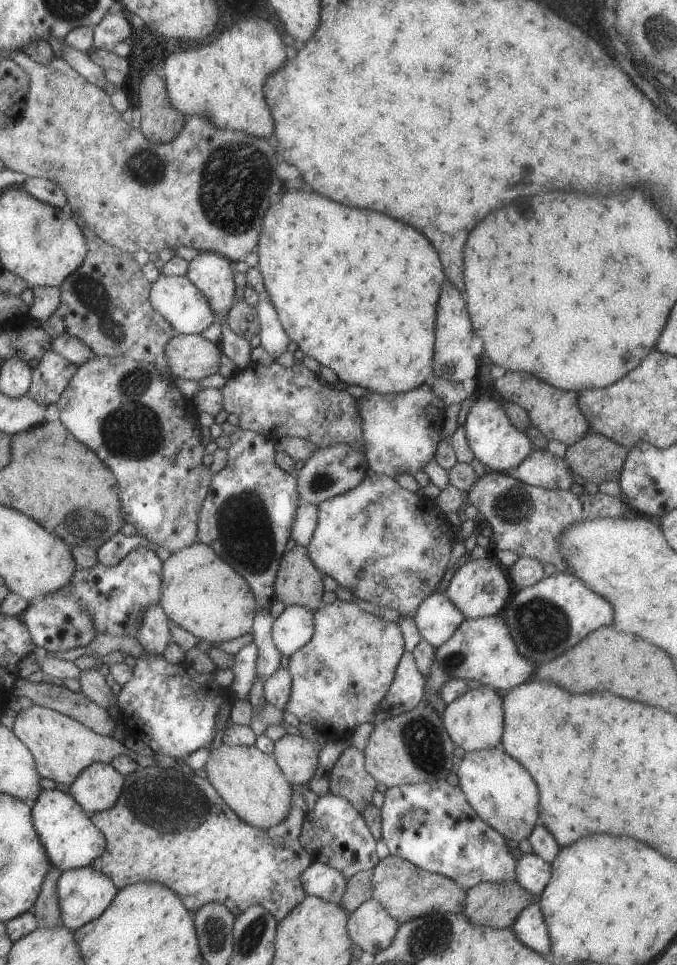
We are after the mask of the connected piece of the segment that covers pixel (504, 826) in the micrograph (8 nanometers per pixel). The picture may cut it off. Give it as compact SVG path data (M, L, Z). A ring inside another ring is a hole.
M498 746L468 751L456 767L459 785L476 814L505 838L526 840L540 822L538 786L528 770Z

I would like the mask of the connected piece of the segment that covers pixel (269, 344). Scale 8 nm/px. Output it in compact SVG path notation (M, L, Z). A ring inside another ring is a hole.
M260 300L256 308L257 332L261 336L261 346L277 359L288 350L290 337L286 334L272 302Z

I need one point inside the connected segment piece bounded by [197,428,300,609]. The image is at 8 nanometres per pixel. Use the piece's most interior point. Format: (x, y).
(246, 518)

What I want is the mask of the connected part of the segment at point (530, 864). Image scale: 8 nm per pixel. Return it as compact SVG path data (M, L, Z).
M524 854L517 860L517 881L535 899L544 892L551 879L551 864L535 854Z

